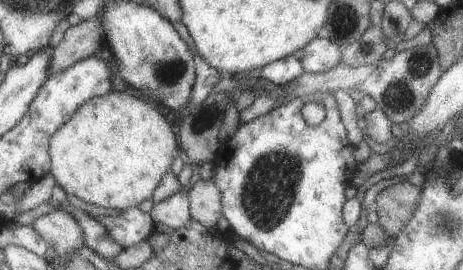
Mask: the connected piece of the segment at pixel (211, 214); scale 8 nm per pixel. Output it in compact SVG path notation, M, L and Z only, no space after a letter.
M198 179L187 191L190 215L206 227L216 227L222 216L222 196L211 179Z

